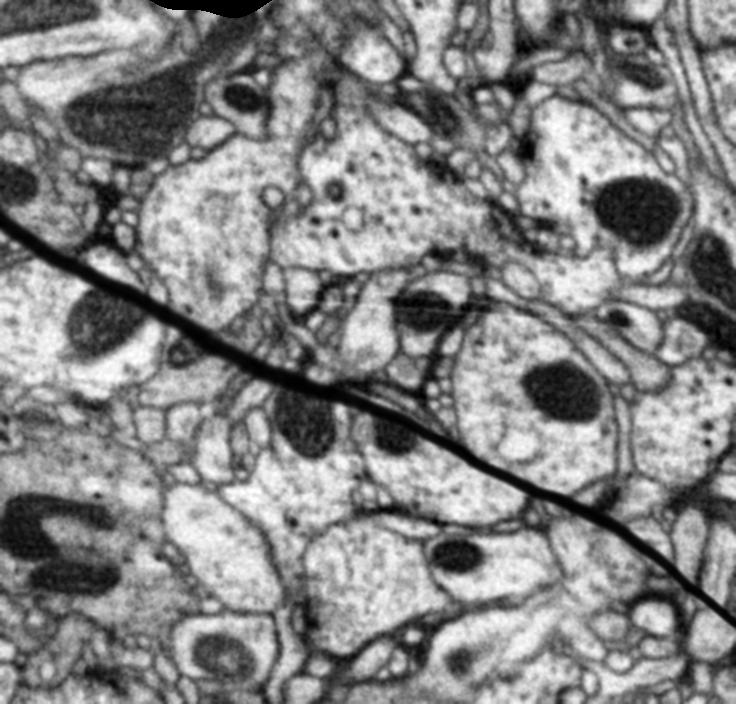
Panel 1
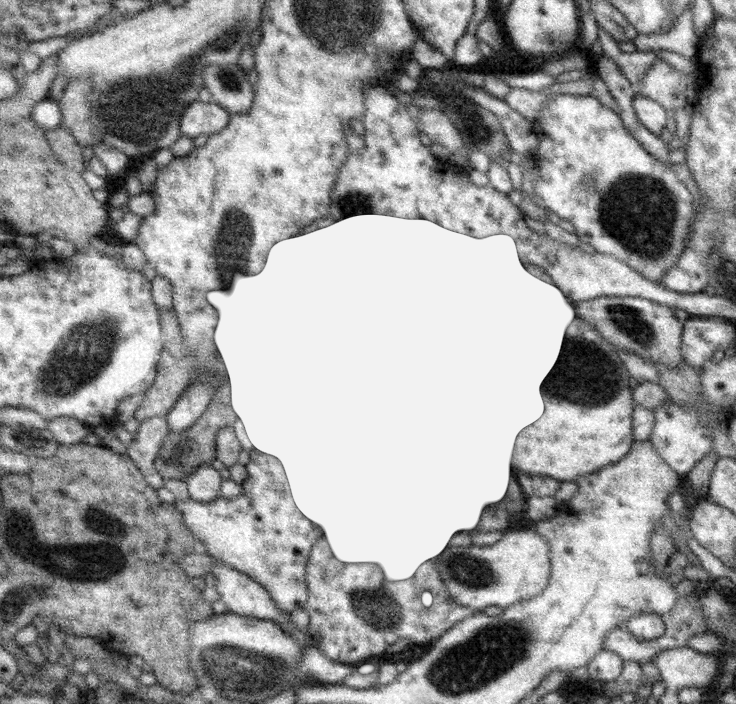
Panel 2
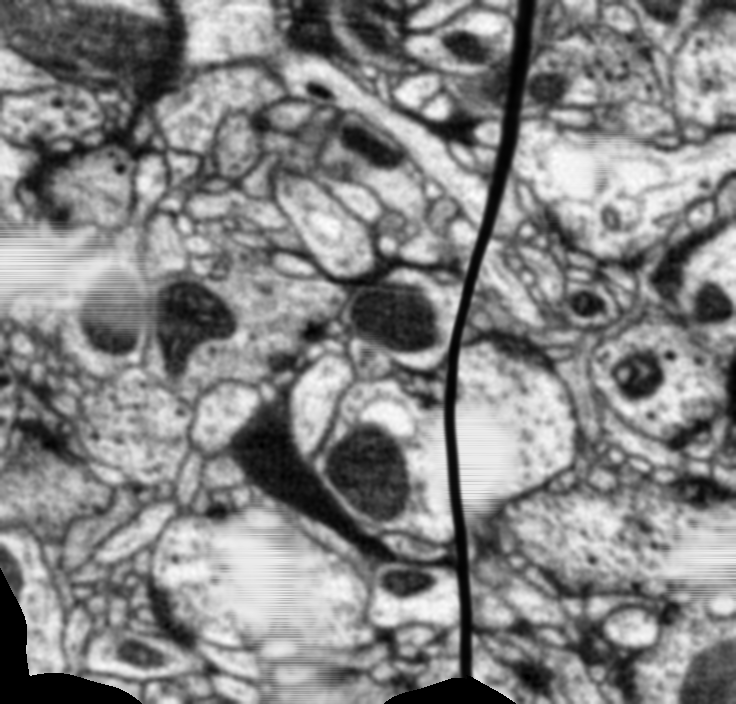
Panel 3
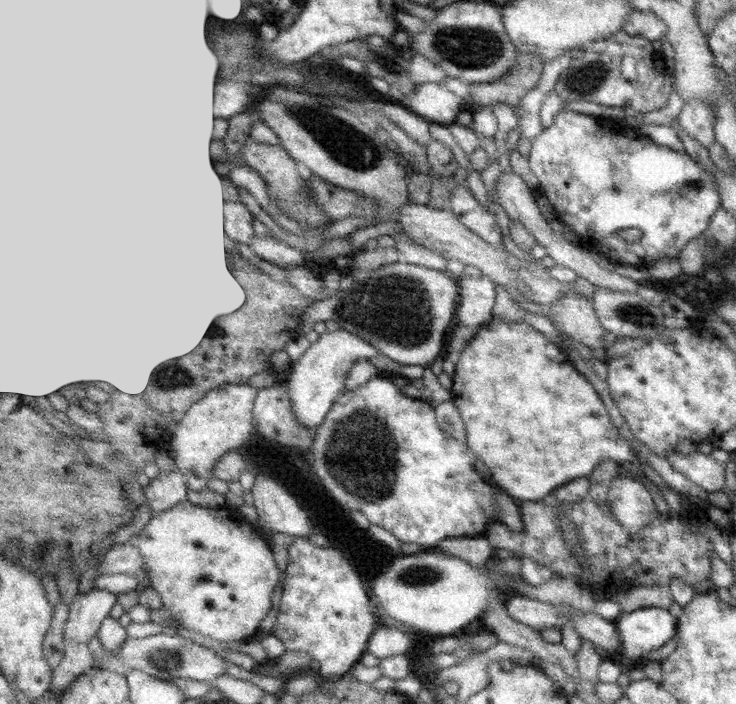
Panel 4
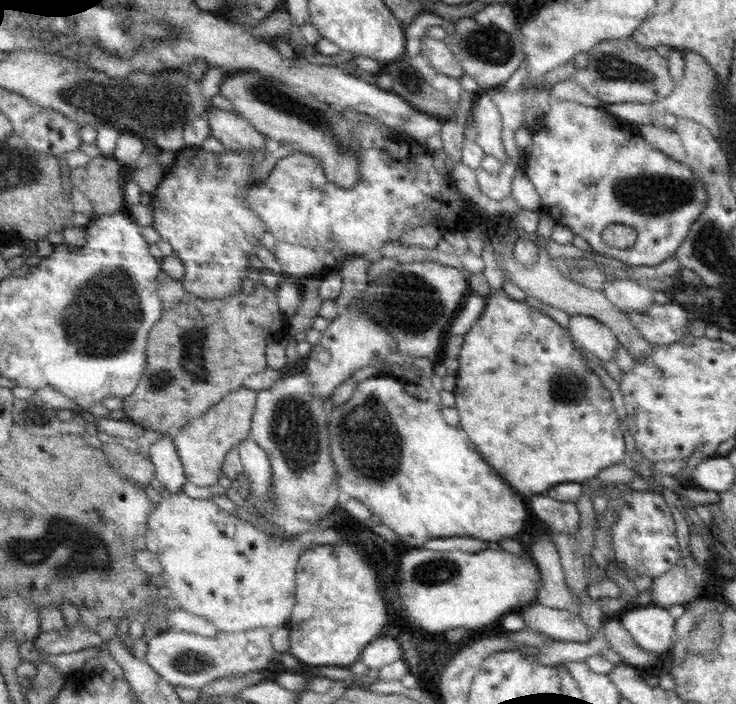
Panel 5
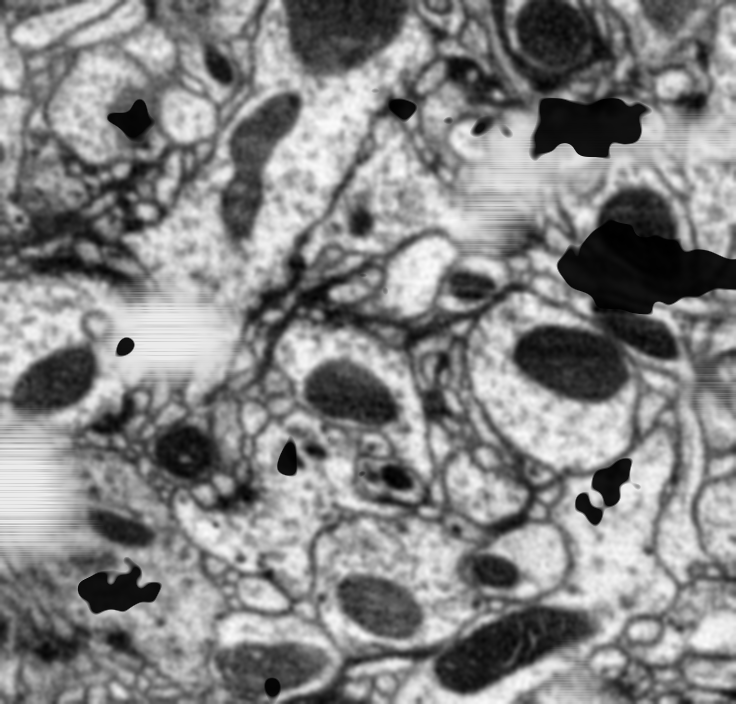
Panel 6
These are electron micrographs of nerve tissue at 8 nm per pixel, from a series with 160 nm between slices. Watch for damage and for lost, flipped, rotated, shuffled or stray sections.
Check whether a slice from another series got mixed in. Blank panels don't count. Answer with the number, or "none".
none

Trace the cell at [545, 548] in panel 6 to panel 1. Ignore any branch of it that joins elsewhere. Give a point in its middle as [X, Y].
[473, 568]

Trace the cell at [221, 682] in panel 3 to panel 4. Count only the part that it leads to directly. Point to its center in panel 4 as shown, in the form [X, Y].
[249, 694]

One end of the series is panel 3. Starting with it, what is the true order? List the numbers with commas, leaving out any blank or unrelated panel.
3, 4, 5, 1, 2, 6

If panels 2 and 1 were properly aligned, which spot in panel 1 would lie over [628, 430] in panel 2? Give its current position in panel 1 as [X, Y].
[620, 444]

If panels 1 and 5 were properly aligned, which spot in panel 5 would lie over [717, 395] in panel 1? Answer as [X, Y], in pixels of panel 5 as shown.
[724, 383]

